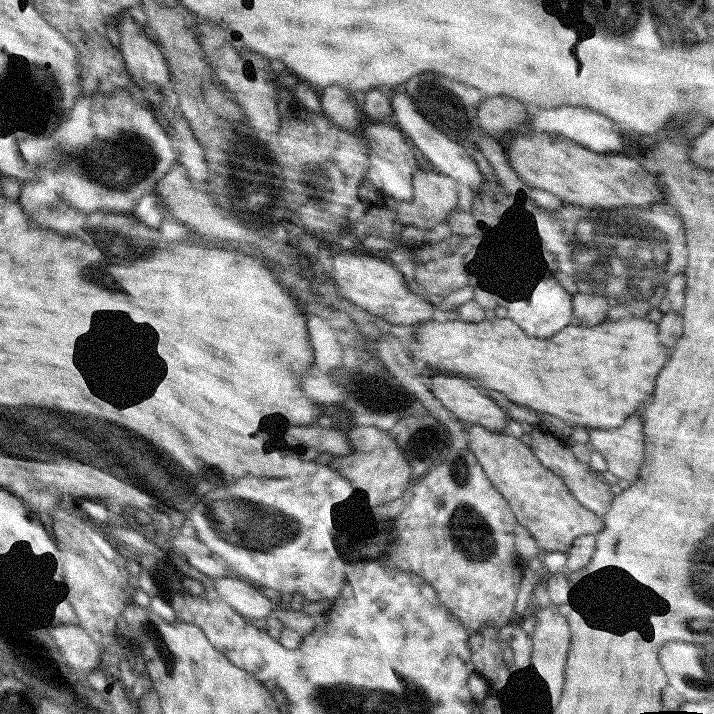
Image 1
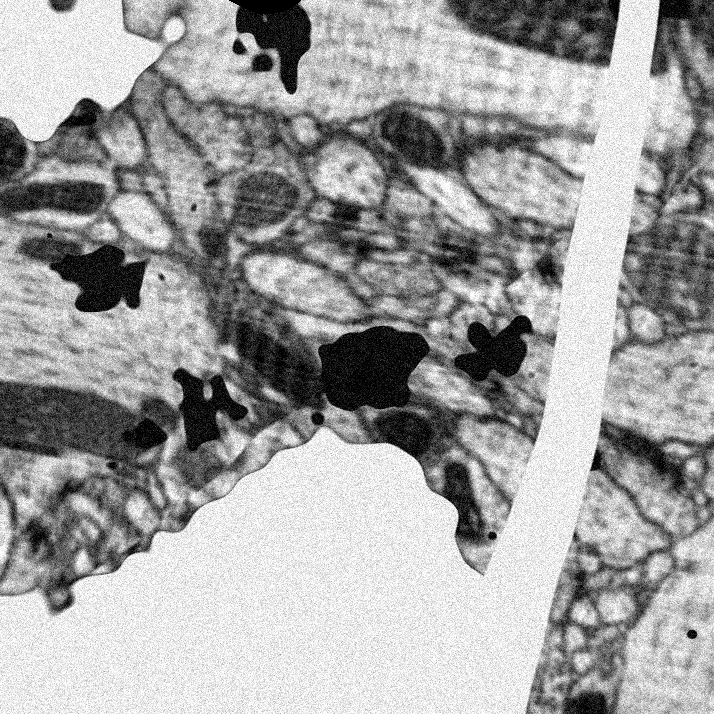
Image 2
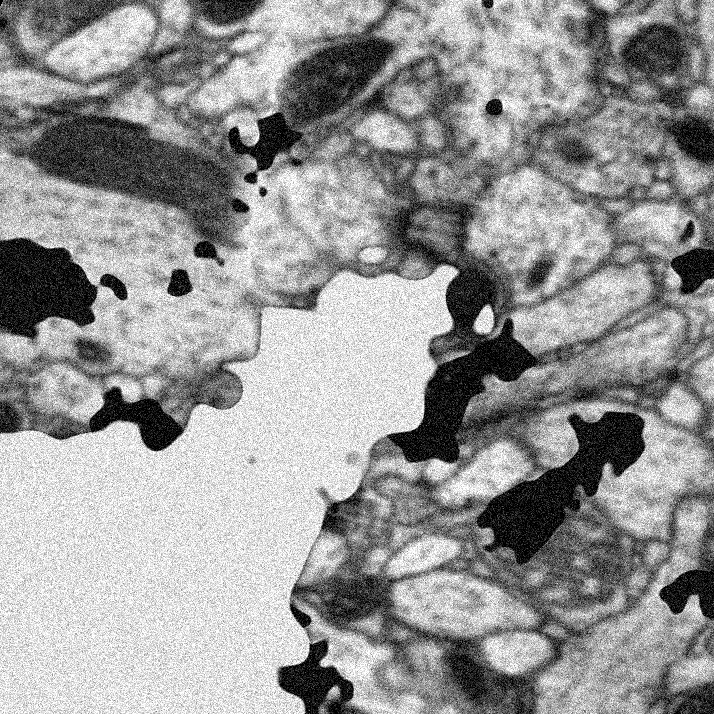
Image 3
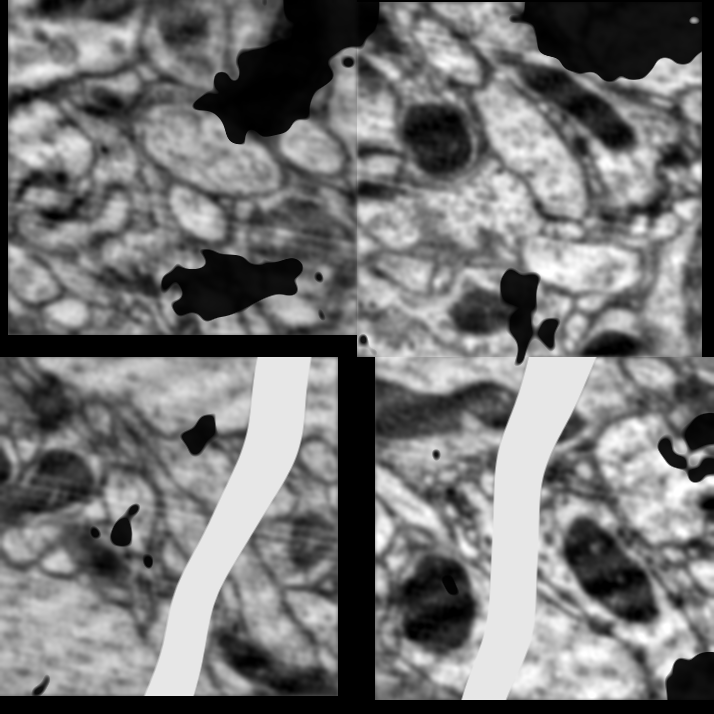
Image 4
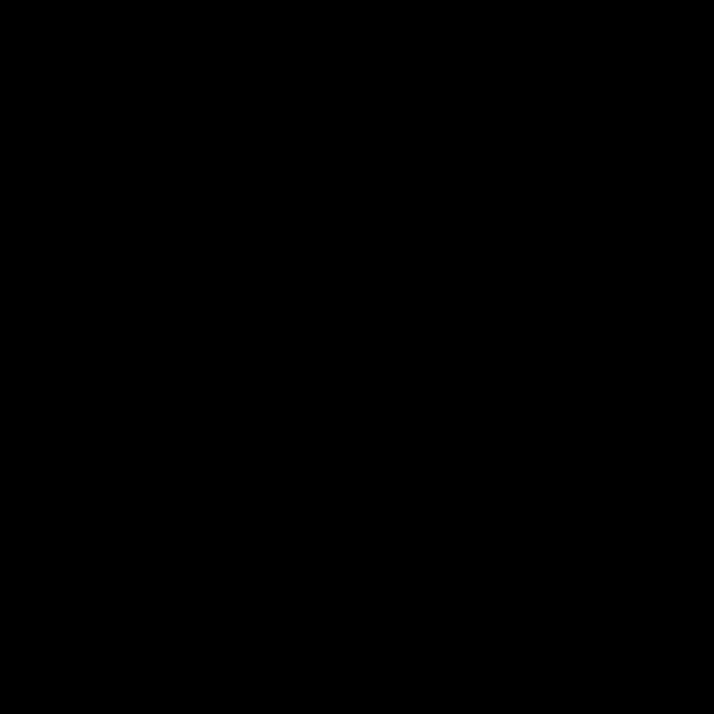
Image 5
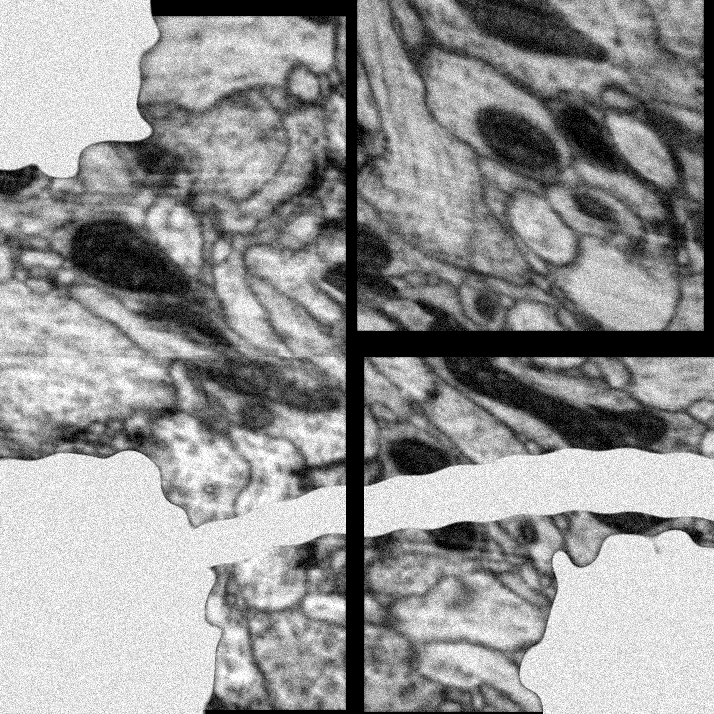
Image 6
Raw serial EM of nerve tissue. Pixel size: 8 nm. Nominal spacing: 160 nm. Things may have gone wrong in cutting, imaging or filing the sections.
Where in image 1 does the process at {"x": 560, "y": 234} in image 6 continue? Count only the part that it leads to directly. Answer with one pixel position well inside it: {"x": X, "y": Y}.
{"x": 444, "y": 152}

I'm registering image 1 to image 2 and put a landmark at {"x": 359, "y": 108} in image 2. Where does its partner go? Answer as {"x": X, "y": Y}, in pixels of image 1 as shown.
{"x": 380, "y": 76}

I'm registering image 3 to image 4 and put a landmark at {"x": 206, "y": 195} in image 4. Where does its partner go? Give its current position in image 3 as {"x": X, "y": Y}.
{"x": 450, "y": 563}

